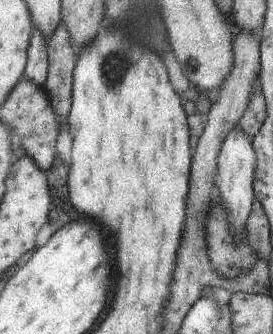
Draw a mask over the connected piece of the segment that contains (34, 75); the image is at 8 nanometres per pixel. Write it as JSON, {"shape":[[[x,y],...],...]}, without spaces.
{"shape":[[[33,30],[27,49],[27,62],[23,78],[42,87],[48,75],[49,55],[47,39],[37,30]]]}

